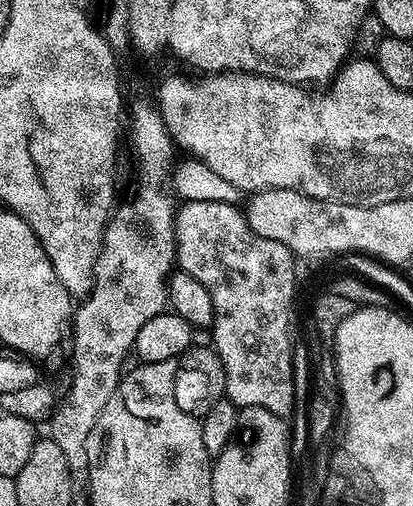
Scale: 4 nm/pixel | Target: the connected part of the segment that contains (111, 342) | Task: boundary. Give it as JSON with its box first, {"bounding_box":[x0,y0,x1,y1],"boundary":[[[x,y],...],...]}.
{"bounding_box":[49,104,176,487],"boundary":[[[154,104],[141,105],[132,115],[131,143],[135,147],[135,155],[139,159],[139,165],[143,168],[143,186],[136,191],[135,198],[133,198],[132,201],[127,202],[123,206],[120,204],[118,208],[110,214],[107,229],[103,233],[103,246],[101,247],[99,258],[95,264],[95,282],[91,288],[91,294],[89,294],[88,297],[82,298],[80,305],[83,306],[81,306],[80,309],[78,306],[73,313],[73,328],[69,333],[69,341],[71,337],[71,386],[68,387],[67,394],[65,394],[64,397],[61,397],[61,400],[58,404],[56,404],[49,418],[49,424],[51,424],[49,440],[53,443],[57,443],[57,447],[61,447],[62,453],[65,454],[65,463],[69,463],[69,471],[71,472],[72,482],[79,487],[86,486],[87,483],[87,444],[89,443],[89,435],[93,431],[93,427],[97,423],[97,419],[101,415],[101,411],[105,407],[105,403],[109,403],[109,395],[113,395],[113,391],[119,386],[119,378],[125,369],[123,360],[126,359],[127,353],[129,357],[129,354],[135,348],[137,331],[141,331],[141,327],[145,327],[145,323],[149,323],[149,319],[153,319],[153,315],[164,312],[164,310],[168,308],[167,279],[171,276],[173,266],[176,264],[174,240],[174,218],[176,206],[174,204],[171,205],[170,199],[163,194],[163,172],[166,171],[167,167],[169,169],[172,166],[173,160],[171,161],[171,149],[173,150],[173,142],[169,134],[167,134],[167,129],[163,126],[163,119],[160,117],[158,108],[156,108]]]}

